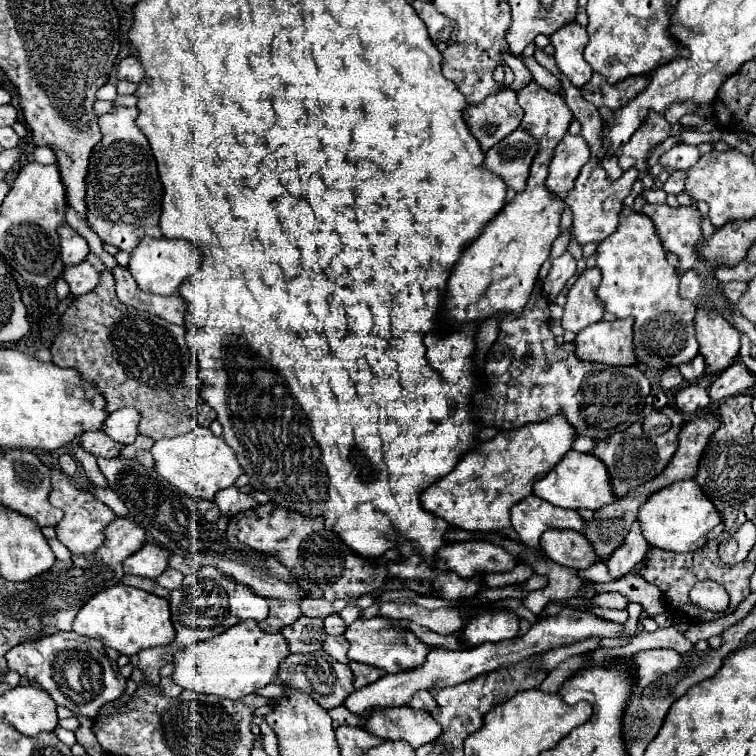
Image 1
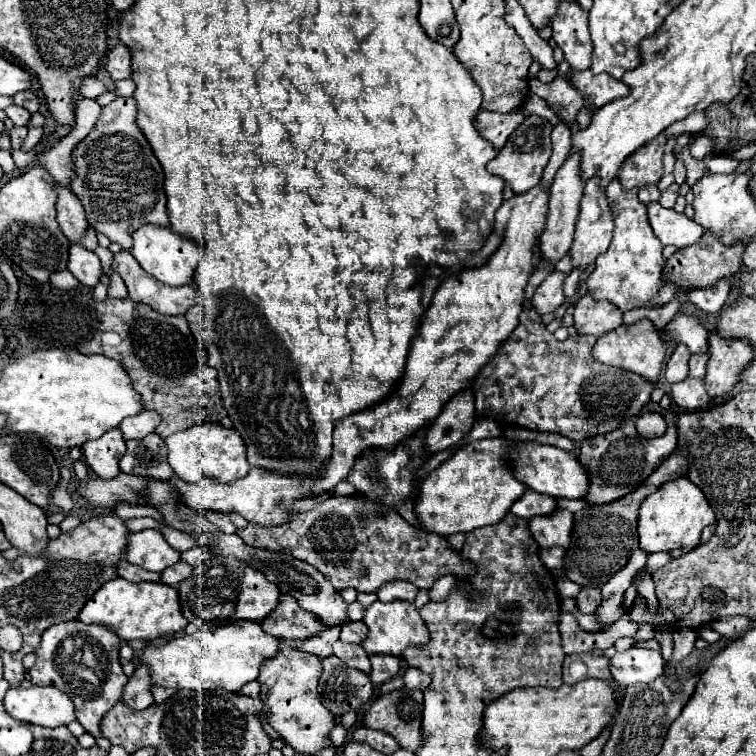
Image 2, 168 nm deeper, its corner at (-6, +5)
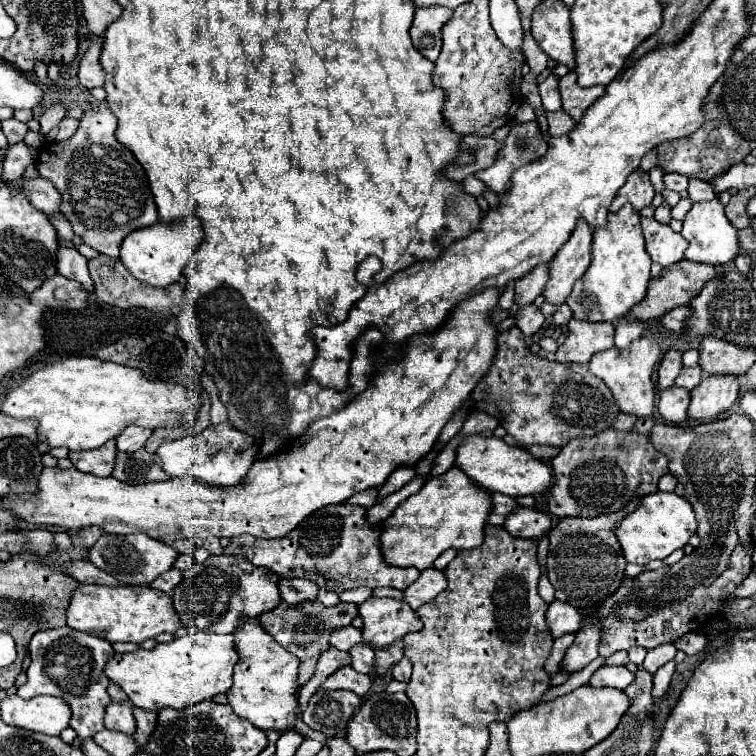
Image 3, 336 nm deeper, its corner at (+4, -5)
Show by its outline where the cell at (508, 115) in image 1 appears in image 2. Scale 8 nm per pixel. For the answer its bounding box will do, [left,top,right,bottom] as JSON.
[476,108,524,150]

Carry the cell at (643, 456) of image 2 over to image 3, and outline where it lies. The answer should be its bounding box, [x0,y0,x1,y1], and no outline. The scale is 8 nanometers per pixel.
[548,430,668,518]

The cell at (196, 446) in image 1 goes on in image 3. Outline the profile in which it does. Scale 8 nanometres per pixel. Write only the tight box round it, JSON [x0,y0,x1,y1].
[158,424,256,486]

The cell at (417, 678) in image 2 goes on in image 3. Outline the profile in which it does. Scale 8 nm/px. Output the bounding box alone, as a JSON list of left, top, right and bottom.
[392,658,412,682]

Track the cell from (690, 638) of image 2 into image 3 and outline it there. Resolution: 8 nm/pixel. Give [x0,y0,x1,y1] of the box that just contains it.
[652,660,674,700]

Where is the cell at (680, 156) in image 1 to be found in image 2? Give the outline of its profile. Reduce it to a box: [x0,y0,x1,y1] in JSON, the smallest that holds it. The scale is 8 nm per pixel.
[702,152,738,174]

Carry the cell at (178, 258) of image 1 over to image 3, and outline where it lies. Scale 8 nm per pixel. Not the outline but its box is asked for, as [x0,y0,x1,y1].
[120,216,202,288]

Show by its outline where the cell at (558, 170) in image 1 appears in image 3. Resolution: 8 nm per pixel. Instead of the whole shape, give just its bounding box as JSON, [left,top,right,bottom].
[514,264,548,306]

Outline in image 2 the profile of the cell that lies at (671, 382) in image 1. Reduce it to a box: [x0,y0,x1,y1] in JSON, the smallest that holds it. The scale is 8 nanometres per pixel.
[664,344,690,384]

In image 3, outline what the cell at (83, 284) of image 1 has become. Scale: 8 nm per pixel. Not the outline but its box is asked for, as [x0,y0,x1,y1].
[58,246,94,292]

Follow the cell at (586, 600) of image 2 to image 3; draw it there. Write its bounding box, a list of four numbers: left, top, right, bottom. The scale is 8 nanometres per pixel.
[546,600,582,638]

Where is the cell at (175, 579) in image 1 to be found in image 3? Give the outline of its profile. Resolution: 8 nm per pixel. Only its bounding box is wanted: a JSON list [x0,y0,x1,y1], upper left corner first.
[150,568,182,594]

